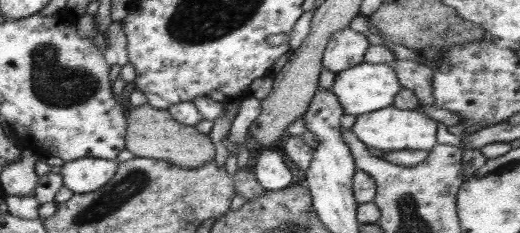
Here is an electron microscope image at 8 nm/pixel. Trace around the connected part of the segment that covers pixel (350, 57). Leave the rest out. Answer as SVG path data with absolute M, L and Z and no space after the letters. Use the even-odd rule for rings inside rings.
M349 27L335 31L324 48L321 66L333 74L362 63L368 41Z

